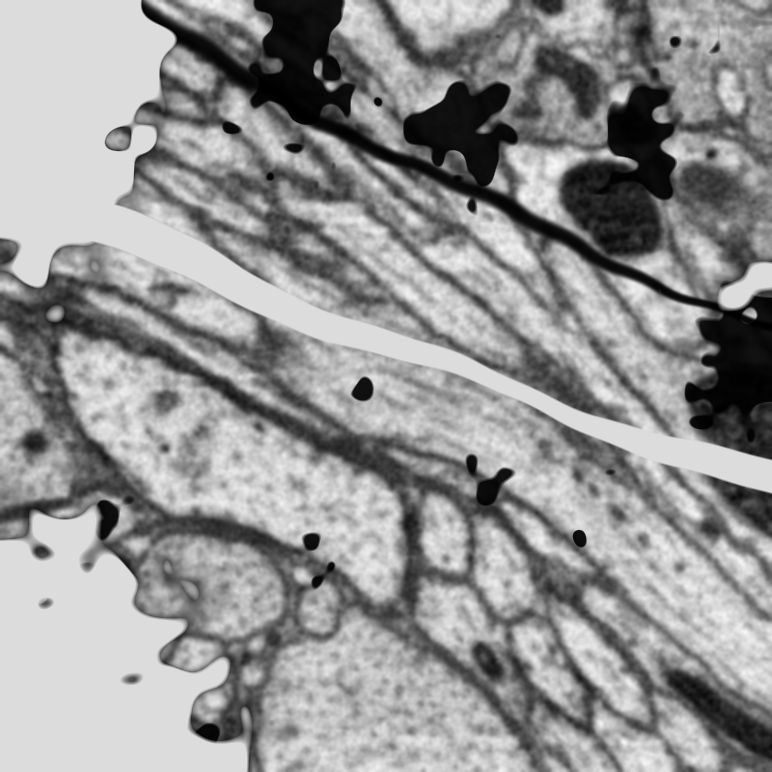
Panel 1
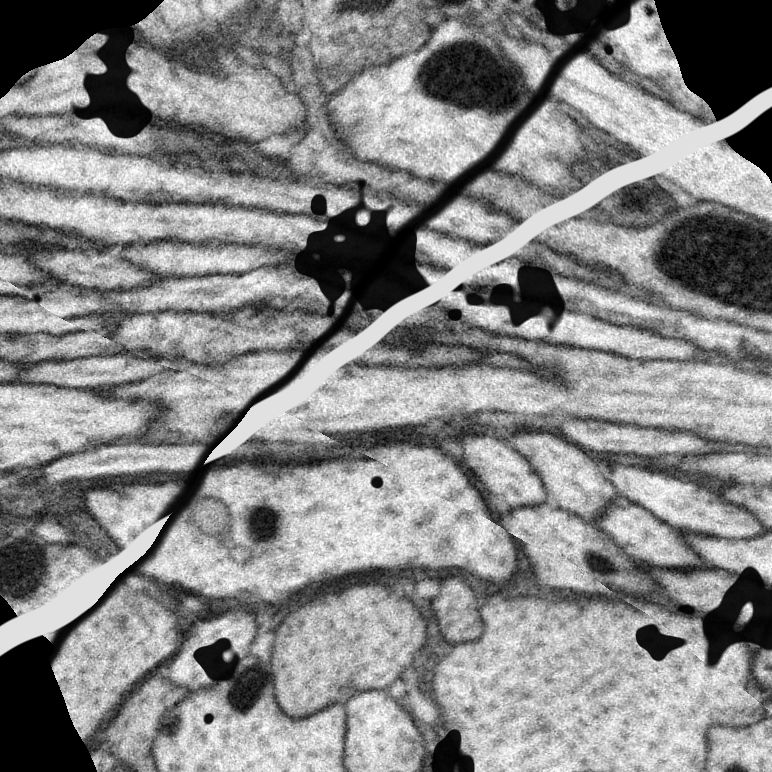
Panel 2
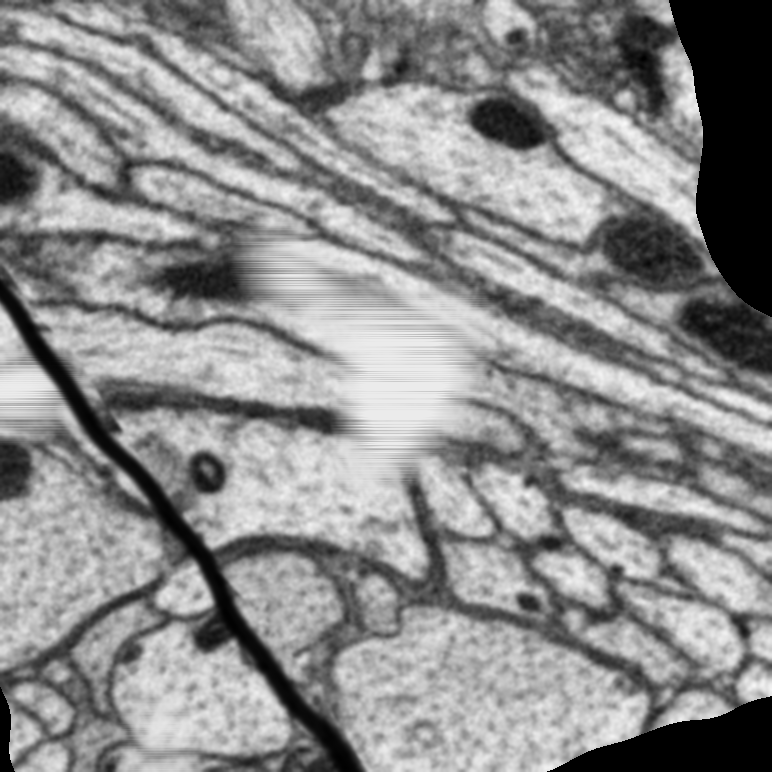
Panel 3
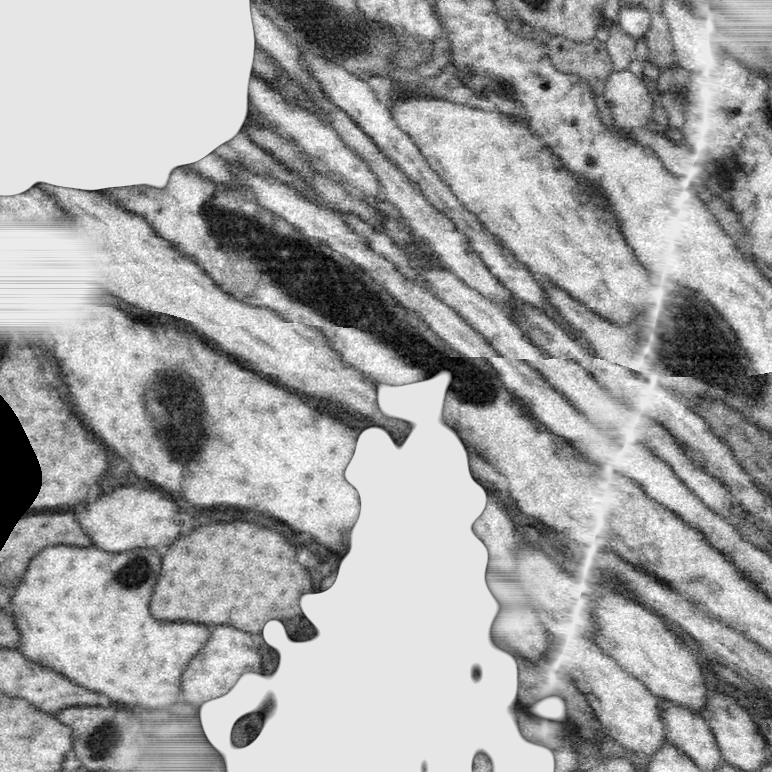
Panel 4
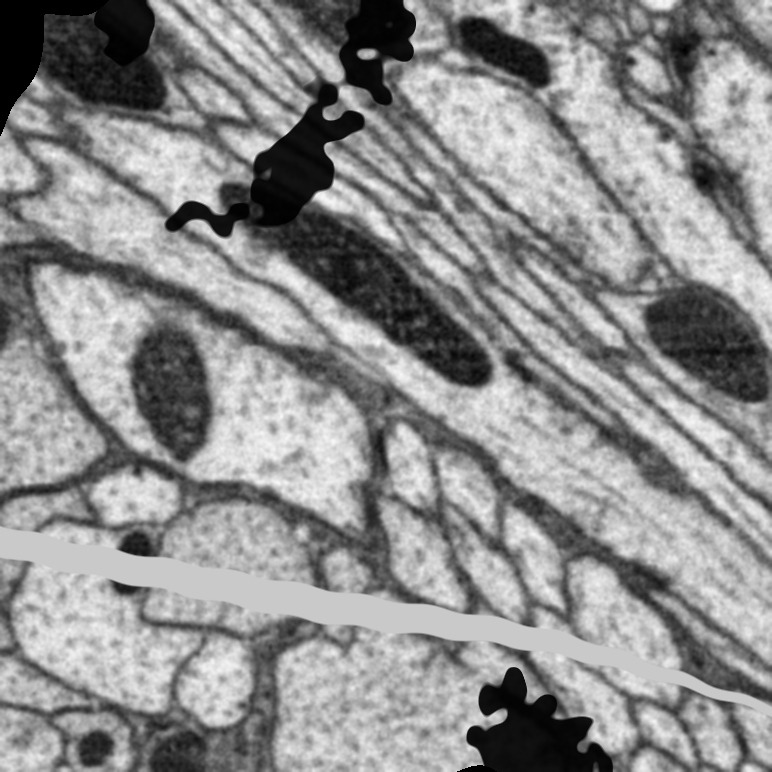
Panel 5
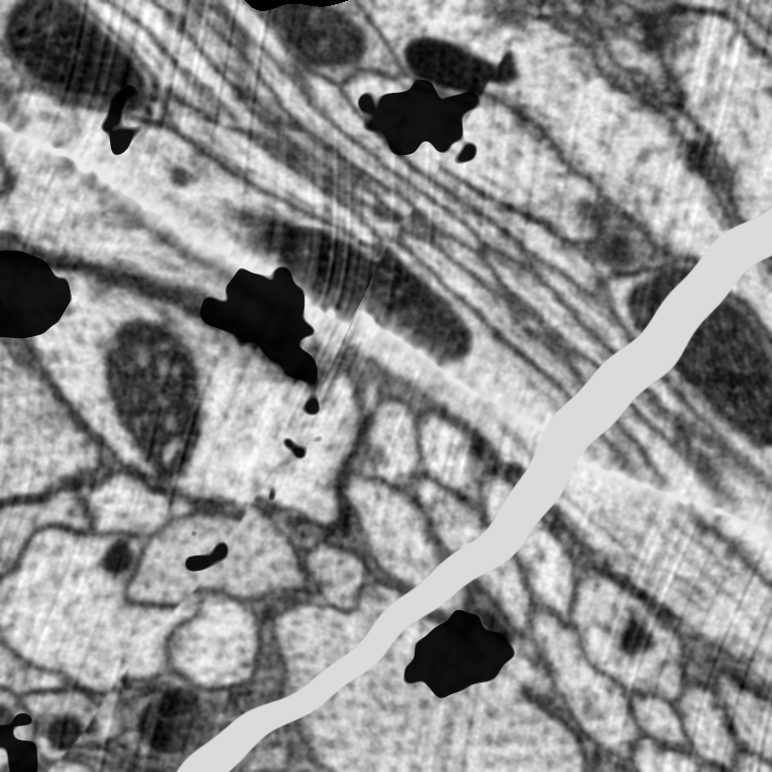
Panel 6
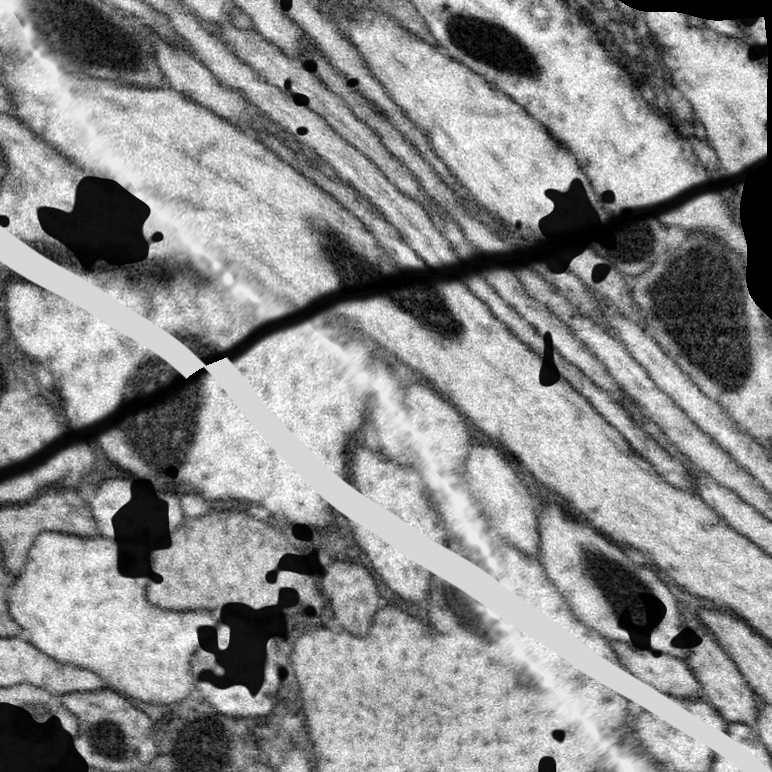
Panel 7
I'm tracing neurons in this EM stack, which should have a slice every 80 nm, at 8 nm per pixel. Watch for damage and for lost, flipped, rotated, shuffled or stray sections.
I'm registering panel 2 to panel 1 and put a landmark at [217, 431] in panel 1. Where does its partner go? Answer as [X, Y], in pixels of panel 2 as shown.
[275, 509]

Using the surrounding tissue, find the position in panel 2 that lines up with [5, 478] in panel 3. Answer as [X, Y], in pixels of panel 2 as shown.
[28, 577]

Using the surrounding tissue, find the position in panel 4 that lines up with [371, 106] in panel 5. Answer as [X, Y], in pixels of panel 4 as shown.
[356, 125]

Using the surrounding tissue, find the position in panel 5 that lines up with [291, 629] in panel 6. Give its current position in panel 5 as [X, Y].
[293, 664]

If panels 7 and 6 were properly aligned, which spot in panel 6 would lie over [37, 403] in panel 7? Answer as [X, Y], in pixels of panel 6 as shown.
[16, 354]

